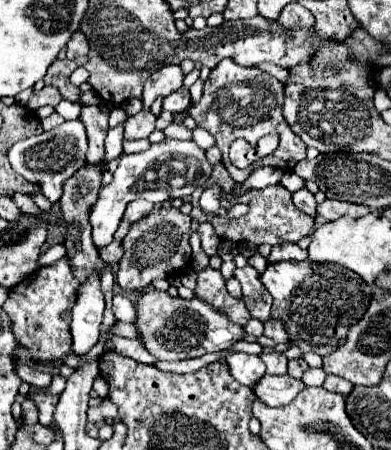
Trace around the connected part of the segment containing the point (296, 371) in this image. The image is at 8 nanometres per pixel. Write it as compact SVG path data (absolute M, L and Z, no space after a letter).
M298 358L298 360L288 360L288 374L292 378L302 378L302 374L308 370L310 366L306 364L304 358Z

